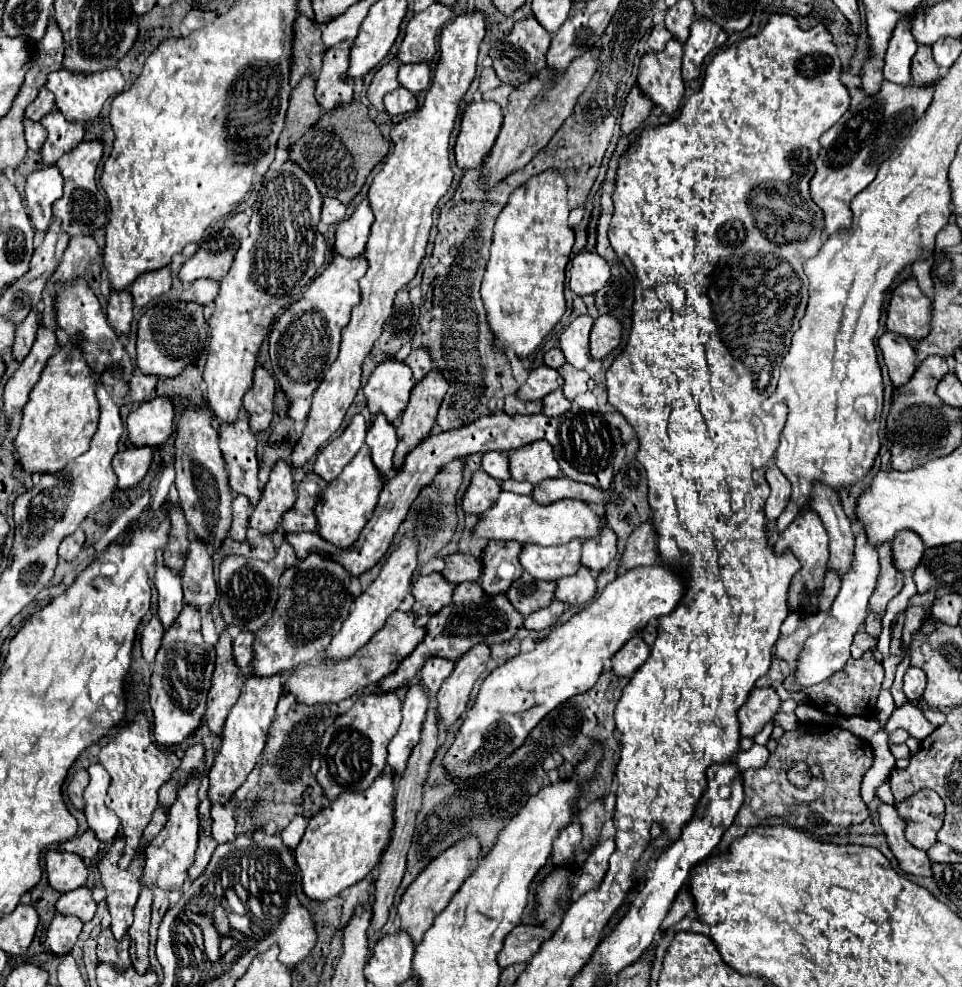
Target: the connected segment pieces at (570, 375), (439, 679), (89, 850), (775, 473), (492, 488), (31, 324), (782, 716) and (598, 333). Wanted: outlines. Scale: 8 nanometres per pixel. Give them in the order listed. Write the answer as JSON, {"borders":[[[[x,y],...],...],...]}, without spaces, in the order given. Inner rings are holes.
{"borders":[[[[564,363],[558,373],[564,377],[564,395],[572,401],[576,395],[588,391],[588,381],[590,381],[590,375],[586,371],[580,371],[576,367],[572,367],[570,363]]],[[[432,657],[424,663],[422,667],[422,683],[430,689],[430,691],[438,691],[440,685],[444,683],[444,679],[448,679],[448,675],[452,673],[454,663],[442,657]]],[[[86,831],[84,835],[74,837],[74,839],[70,839],[70,841],[66,841],[66,843],[60,845],[60,851],[78,853],[84,859],[96,857],[98,855],[98,849],[100,849],[100,841],[94,837],[94,831]]],[[[774,463],[768,465],[766,481],[770,483],[772,493],[770,493],[770,497],[766,499],[764,513],[766,513],[766,519],[768,519],[768,521],[774,521],[774,519],[778,519],[778,517],[782,515],[782,511],[784,511],[786,505],[788,505],[788,499],[790,499],[790,483],[788,483],[788,479],[778,471],[778,467],[776,467]]],[[[484,471],[474,473],[472,483],[462,499],[464,513],[482,515],[484,511],[488,511],[488,507],[492,507],[492,503],[496,503],[500,491],[502,489],[500,489],[498,481],[492,479],[488,473],[484,473]]],[[[32,309],[28,313],[28,317],[16,327],[16,341],[14,341],[12,351],[14,351],[14,357],[18,361],[22,361],[28,355],[28,351],[30,351],[34,339],[36,339],[38,325],[40,325],[40,311],[38,309]]],[[[779,712],[773,720],[774,726],[780,726],[784,731],[797,729],[799,723],[800,722],[794,713],[786,714],[784,712]]],[[[600,315],[590,333],[592,359],[604,359],[622,341],[624,325],[614,315]]]]}

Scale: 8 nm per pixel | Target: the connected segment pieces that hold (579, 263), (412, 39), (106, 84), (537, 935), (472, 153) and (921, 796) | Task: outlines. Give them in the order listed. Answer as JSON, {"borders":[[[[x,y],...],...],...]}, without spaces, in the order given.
{"borders":[[[[580,251],[570,261],[568,285],[570,289],[584,297],[602,289],[610,279],[610,267],[606,259],[602,259],[594,251]]],[[[432,3],[426,11],[416,13],[406,25],[406,37],[398,57],[402,63],[430,63],[436,53],[438,31],[454,17],[454,9],[444,3]]],[[[66,69],[54,71],[48,75],[48,83],[46,87],[54,93],[56,97],[56,107],[58,111],[68,119],[68,121],[76,121],[76,123],[94,123],[100,115],[100,109],[104,105],[104,101],[110,95],[116,95],[124,89],[124,77],[118,69],[106,69],[106,71],[98,71],[94,75],[76,75],[70,73]]],[[[520,925],[504,941],[504,949],[498,953],[498,965],[504,969],[514,963],[528,963],[540,949],[540,945],[552,933],[544,925]]],[[[472,101],[462,117],[460,135],[454,147],[456,163],[462,171],[480,169],[496,135],[500,133],[502,109],[492,101]]],[[[924,789],[912,795],[908,801],[896,805],[900,817],[906,817],[908,841],[928,851],[936,843],[936,835],[944,823],[944,799],[936,791]]]]}

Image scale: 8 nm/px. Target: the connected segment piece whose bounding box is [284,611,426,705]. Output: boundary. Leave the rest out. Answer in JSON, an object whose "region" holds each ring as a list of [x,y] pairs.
{"region":[[[396,611],[388,617],[388,623],[384,629],[372,637],[364,649],[360,649],[352,659],[340,661],[340,663],[326,663],[326,665],[304,665],[298,667],[296,673],[284,683],[284,689],[288,693],[294,693],[300,703],[340,703],[348,697],[354,697],[356,693],[364,691],[368,685],[384,679],[386,675],[394,673],[398,665],[408,657],[408,653],[414,651],[414,647],[422,641],[426,635],[426,627],[414,625],[414,615]]]}

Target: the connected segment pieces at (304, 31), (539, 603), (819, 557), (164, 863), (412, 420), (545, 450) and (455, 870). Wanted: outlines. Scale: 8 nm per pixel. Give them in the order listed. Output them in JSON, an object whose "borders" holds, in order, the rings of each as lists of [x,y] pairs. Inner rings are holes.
{"borders":[[[[300,15],[294,25],[294,63],[292,63],[292,75],[290,85],[296,87],[302,77],[306,75],[320,75],[322,69],[322,57],[326,55],[326,45],[320,39],[320,29],[310,21],[308,17]]],[[[522,573],[522,577],[510,585],[506,597],[524,617],[528,617],[534,611],[548,607],[554,599],[554,593],[556,593],[556,583],[536,581],[532,579],[532,575]]],[[[804,511],[792,525],[788,525],[786,531],[780,533],[780,539],[774,545],[774,553],[782,555],[786,549],[794,553],[794,557],[802,563],[802,569],[792,577],[790,591],[788,591],[788,607],[790,611],[802,615],[802,617],[814,617],[818,613],[820,593],[824,587],[824,575],[828,571],[828,535],[824,531],[824,525],[820,523],[820,517],[814,511]]],[[[200,775],[192,777],[178,791],[180,795],[168,811],[166,827],[146,847],[146,851],[144,851],[146,865],[144,865],[144,875],[140,879],[142,887],[160,887],[162,891],[176,891],[188,879],[188,867],[192,865],[194,851],[196,851],[196,845],[198,845],[198,803],[200,803],[198,795],[196,795],[198,785],[200,785]]],[[[430,371],[412,389],[410,403],[404,409],[402,423],[398,427],[398,447],[394,453],[394,467],[388,477],[392,477],[392,473],[402,467],[404,455],[408,455],[408,451],[414,451],[432,433],[446,389],[448,381],[438,371]]],[[[534,441],[510,451],[510,475],[514,481],[530,481],[532,485],[558,477],[560,465],[552,455],[552,445],[548,441]]],[[[468,835],[468,839],[460,839],[460,843],[454,843],[448,851],[444,851],[444,855],[438,855],[432,863],[428,863],[428,867],[418,875],[412,887],[404,891],[402,901],[398,905],[398,915],[400,915],[402,927],[410,933],[414,943],[420,943],[422,935],[434,923],[434,917],[444,911],[444,907],[462,887],[464,879],[476,869],[478,857],[480,857],[480,843],[476,843],[474,835]]]]}

